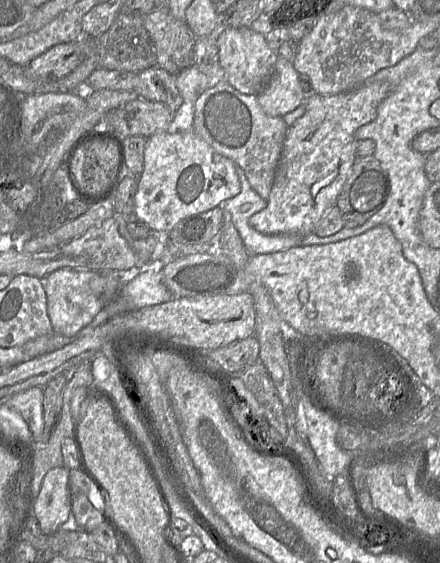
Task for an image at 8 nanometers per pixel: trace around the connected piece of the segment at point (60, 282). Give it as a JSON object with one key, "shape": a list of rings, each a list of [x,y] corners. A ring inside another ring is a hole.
{"shape":[[[61,268],[41,278],[40,281],[44,287],[47,296],[47,309],[53,332],[63,335],[66,338],[75,338],[83,328],[88,326],[93,321],[95,316],[117,295],[120,289],[120,280],[117,277],[117,272],[120,271],[97,271],[94,269]]]}

